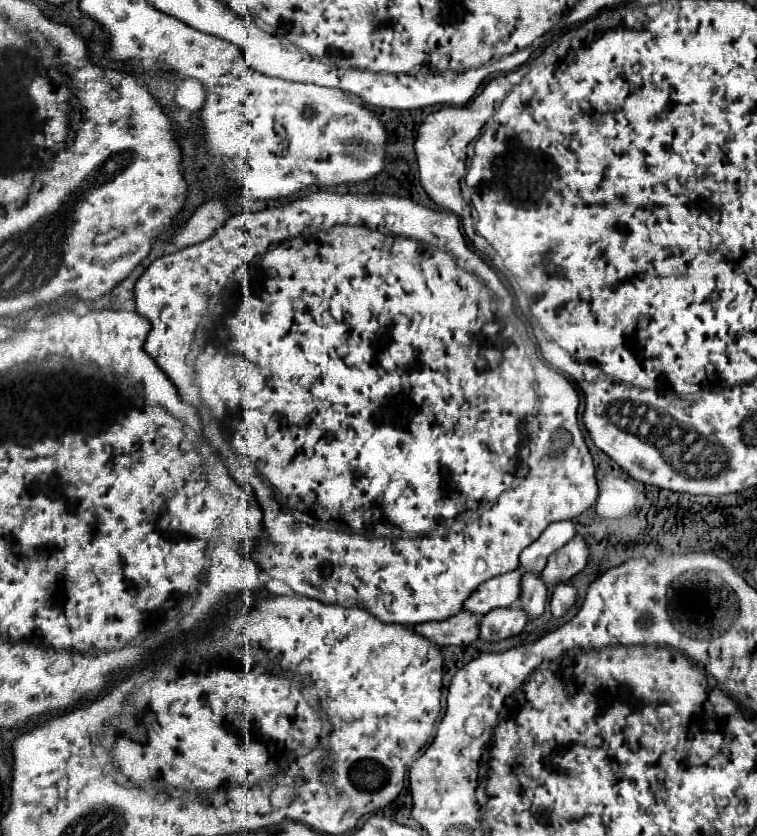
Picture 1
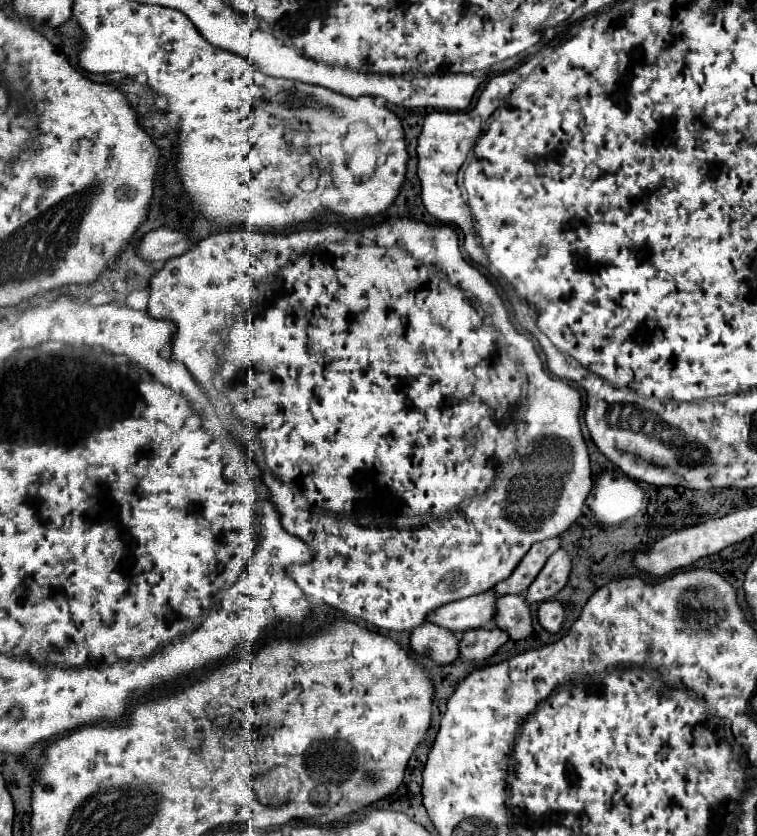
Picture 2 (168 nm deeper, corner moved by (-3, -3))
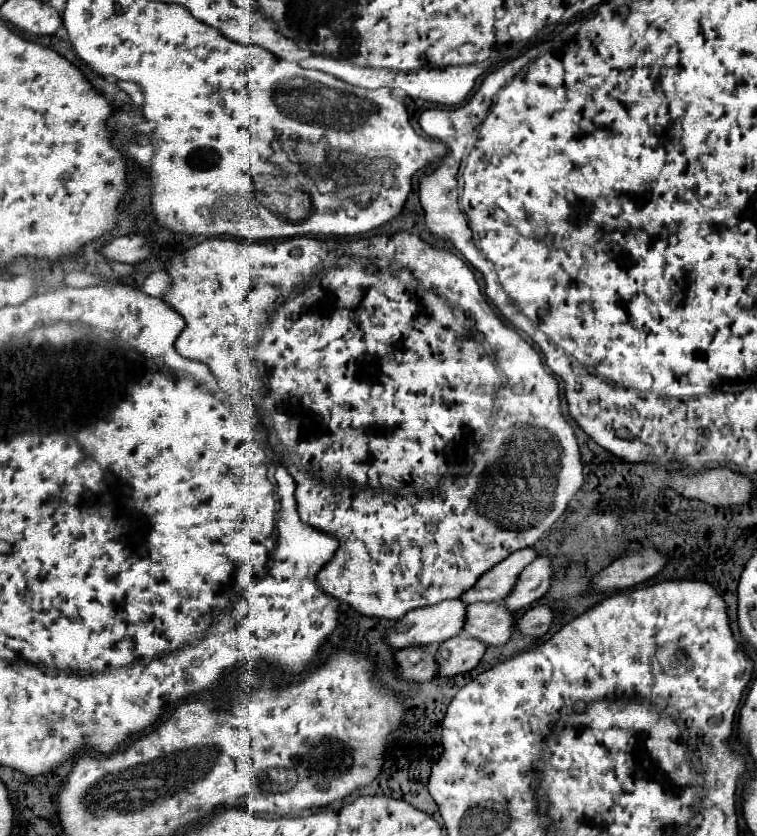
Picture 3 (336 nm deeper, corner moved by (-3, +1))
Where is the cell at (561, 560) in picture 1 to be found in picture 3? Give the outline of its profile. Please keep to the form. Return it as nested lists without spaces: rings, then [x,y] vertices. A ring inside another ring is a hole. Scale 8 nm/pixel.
[[[537,558],[533,560],[517,578],[517,584],[513,586],[511,594],[507,598],[503,598],[503,604],[507,606],[507,610],[517,612],[521,608],[531,606],[533,602],[537,602],[549,588],[551,584],[551,560],[549,558]]]

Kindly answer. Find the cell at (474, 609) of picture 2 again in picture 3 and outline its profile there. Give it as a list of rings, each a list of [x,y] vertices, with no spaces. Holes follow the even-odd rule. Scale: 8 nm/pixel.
[[[459,600],[441,602],[439,606],[411,610],[393,628],[385,642],[393,652],[407,646],[431,646],[453,638],[463,628],[465,604]]]

